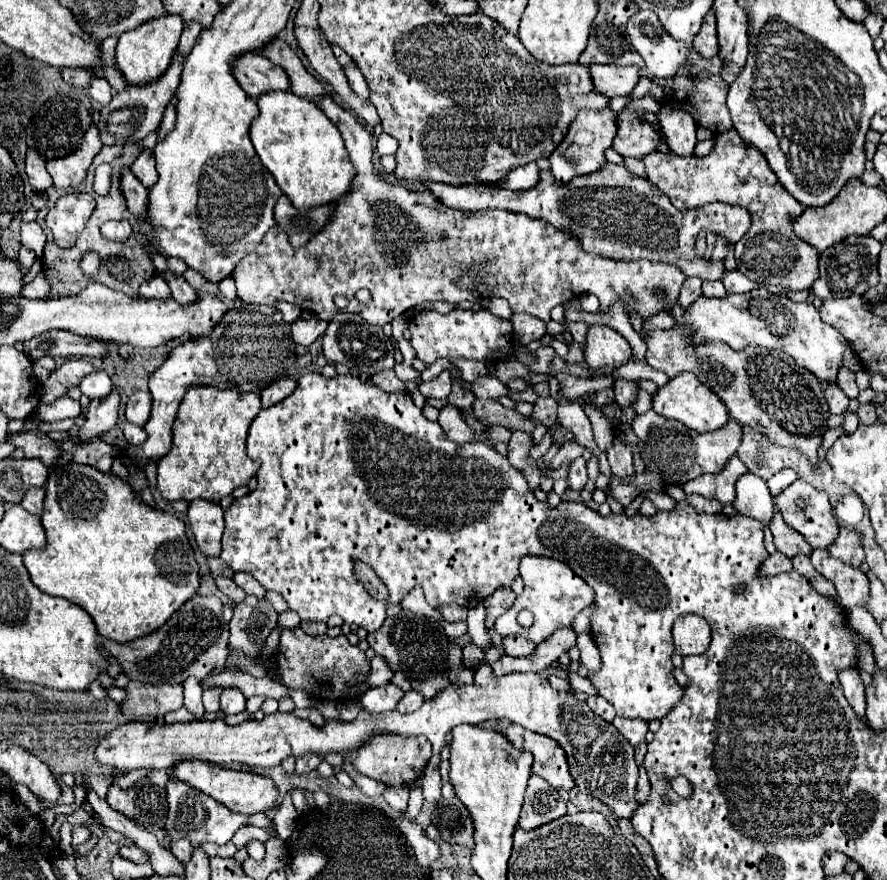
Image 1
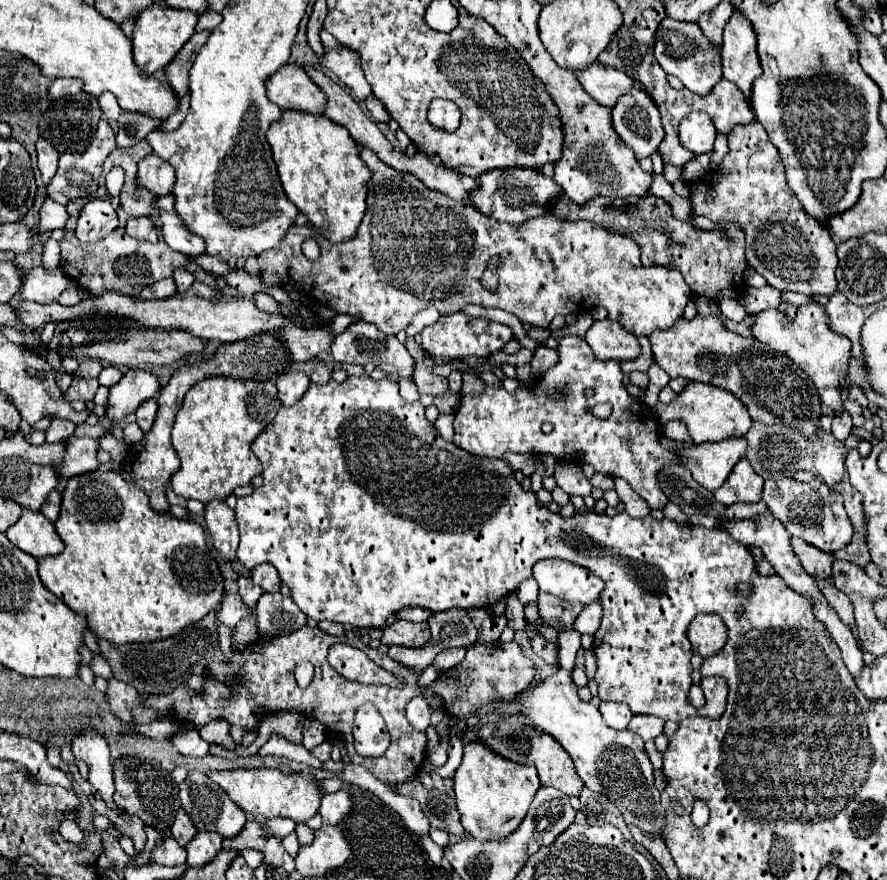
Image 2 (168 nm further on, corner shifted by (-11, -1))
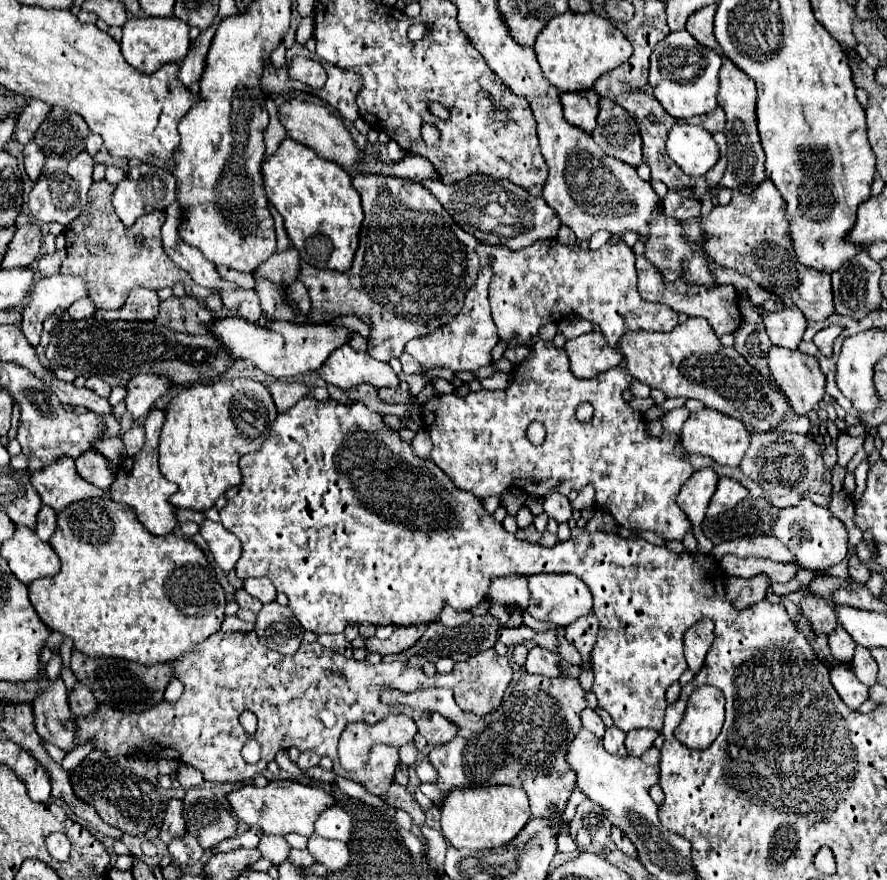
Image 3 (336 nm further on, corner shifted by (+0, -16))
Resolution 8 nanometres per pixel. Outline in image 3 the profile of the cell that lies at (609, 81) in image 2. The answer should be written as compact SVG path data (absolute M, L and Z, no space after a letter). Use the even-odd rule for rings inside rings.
M596 90L562 92L560 100L562 100L562 108L564 108L564 118L570 124L580 126L586 132L592 132L596 128L598 100L600 100Z

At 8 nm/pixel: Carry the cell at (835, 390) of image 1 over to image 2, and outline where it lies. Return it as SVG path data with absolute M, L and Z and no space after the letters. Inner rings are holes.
M845 411L845 413L841 413L841 415L835 415L835 419L833 419L833 435L839 439L839 441L845 441L847 437L849 437L849 433L851 433L851 417L849 417L849 413Z

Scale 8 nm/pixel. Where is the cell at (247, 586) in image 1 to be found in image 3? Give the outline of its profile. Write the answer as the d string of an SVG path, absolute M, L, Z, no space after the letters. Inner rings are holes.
M250 578L250 580L246 580L246 582L244 582L244 590L246 590L250 596L258 598L262 604L270 604L270 602L274 602L274 598L276 598L276 588L274 588L274 584L272 584L270 580L266 580L266 578Z

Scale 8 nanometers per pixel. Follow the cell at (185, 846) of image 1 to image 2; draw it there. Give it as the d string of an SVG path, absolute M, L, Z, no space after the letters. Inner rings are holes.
M179 809L177 811L177 817L175 817L173 825L171 825L171 837L177 839L177 843L181 847L185 847L193 839L193 833L197 833L193 821L189 819L189 815L183 809Z

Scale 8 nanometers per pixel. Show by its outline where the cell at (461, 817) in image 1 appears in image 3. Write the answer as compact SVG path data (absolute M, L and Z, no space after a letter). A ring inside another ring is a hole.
M394 782L394 784L390 786L390 790L388 790L388 794L382 796L382 798L384 798L388 804L406 810L406 812L410 814L410 818L414 820L416 826L424 826L424 822L426 822L426 812L424 812L424 808L414 800L414 796L408 794L408 790L406 790L404 786L400 786L400 784Z

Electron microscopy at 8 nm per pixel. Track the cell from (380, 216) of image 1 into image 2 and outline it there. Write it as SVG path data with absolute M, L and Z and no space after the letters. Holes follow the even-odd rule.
M361 149L361 159L365 161L365 165L369 167L371 171L371 179L369 179L369 197L367 197L367 213L359 225L359 231L357 231L357 237L353 237L353 241L343 241L341 245L333 245L329 241L325 241L325 237L321 237L313 227L297 227L297 225L291 225L287 235L283 237L283 241L271 249L271 251L265 251L259 255L259 267L263 271L263 279L267 285L279 285L279 287L285 287L289 281L299 281L303 291L317 299L321 305L325 307L331 307L335 309L337 313L347 313L347 315L359 315L361 319L365 319L367 323L373 323L379 331L387 333L387 335L397 335L399 331L405 331L407 325L411 323L413 315L425 307L435 307L441 315L451 315L451 313L457 313L461 311L467 303L473 303L473 305L481 305L481 307L499 307L503 311L509 311L513 313L521 323L531 323L531 327L541 327L541 329L547 329L549 323L553 321L553 317L557 315L569 315L569 313L583 313L591 307L605 307L609 311L609 319L613 321L619 321L629 333L641 337L641 335L649 335L653 333L653 329L669 329L669 325L673 325L673 321L677 321L683 311L685 311L685 305L691 297L691 289L685 285L681 273L677 273L677 269L661 269L661 267L643 267L641 261L639 261L639 245L637 241L633 241L629 235L621 235L621 233L611 233L609 229L601 227L601 225L595 225L591 221L563 221L559 217L553 217L553 215L541 215L541 217L535 217L533 221L527 221L525 225L509 225L509 223L499 223L491 217L485 217L483 213L479 213L477 209L473 209L471 205L457 205L453 203L449 207L449 197L445 197L443 193L439 191L433 191L433 189L427 189L417 177L413 177L411 173L401 173L401 171L395 171L393 167L385 165L375 153L369 153L369 149ZM307 237L313 237L317 239L319 243L319 249L321 249L321 255L317 261L309 261L303 251L301 251L301 243L307 239ZM497 255L505 255L505 259L501 261L499 265L499 287L497 291L485 291L483 285L481 285L481 275L483 271L487 269L489 265L489 259L497 257Z

